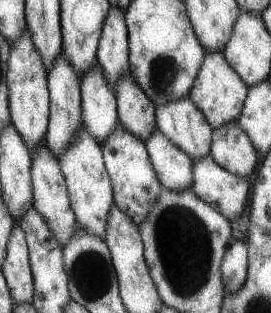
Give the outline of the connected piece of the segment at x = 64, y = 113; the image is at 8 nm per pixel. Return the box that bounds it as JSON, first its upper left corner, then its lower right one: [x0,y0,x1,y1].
[44,54,82,158]

